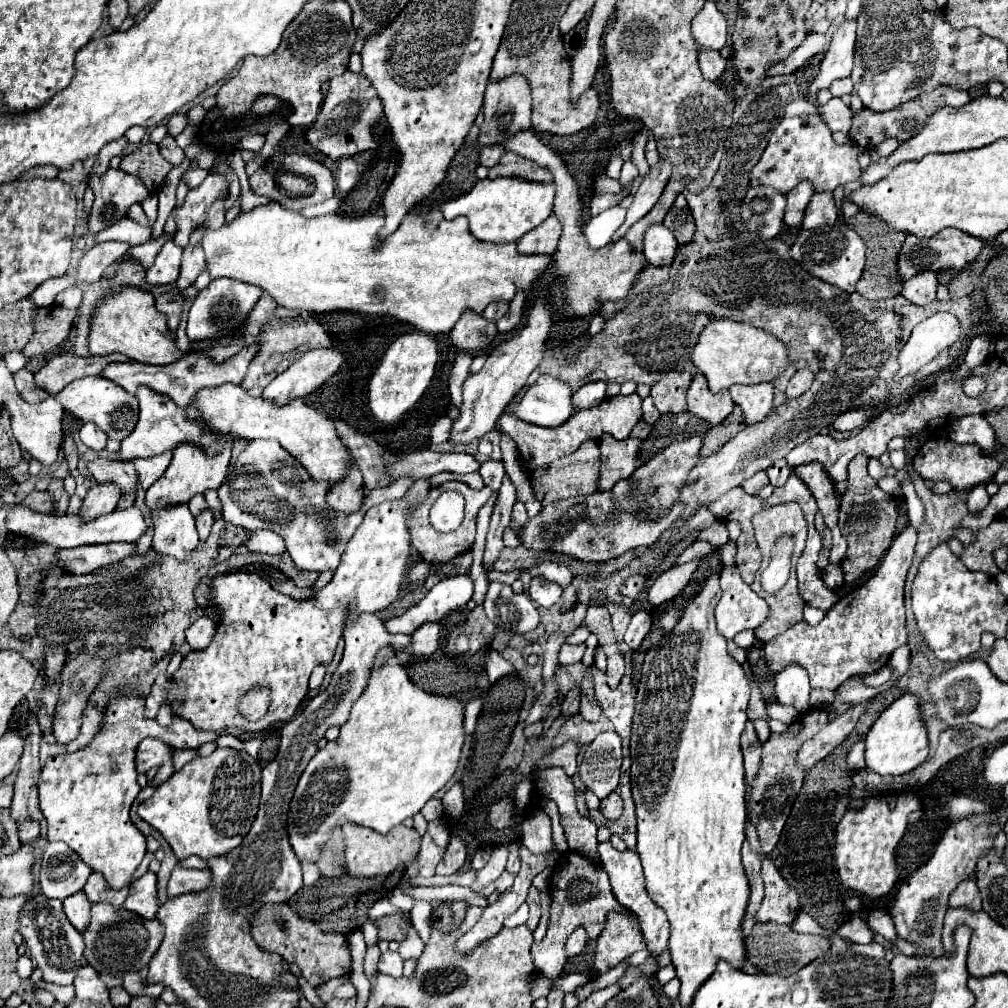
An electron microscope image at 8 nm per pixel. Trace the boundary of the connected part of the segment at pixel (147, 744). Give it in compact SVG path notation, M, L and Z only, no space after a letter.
M145 738L143 742L139 742L137 746L137 772L147 772L149 768L157 766L157 774L153 778L153 786L161 784L163 780L167 780L173 774L173 764L171 764L171 752L173 748L167 746L165 742L157 740L157 738Z

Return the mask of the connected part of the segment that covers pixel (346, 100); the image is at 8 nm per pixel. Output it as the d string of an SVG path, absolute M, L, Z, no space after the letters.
M347 70L345 74L331 80L319 116L307 132L307 142L315 150L323 152L333 160L341 156L353 156L357 152L379 146L379 140L375 138L373 130L381 120L383 120L383 104L375 88L371 86L371 80L365 78L363 74L353 74Z

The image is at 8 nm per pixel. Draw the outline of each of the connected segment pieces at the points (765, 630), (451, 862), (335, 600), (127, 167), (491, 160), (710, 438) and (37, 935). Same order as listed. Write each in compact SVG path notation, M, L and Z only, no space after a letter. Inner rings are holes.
M791 570L789 582L777 592L777 594L761 594L765 596L765 602L769 604L767 620L755 628L755 636L761 642L769 642L771 638L779 636L787 628L791 628L795 622L803 620L803 598L797 590L797 578L795 570Z
M455 834L451 838L449 846L447 846L447 852L445 852L443 860L437 866L437 874L439 876L451 876L451 874L455 874L463 866L465 856L467 856L467 846L465 846L463 838Z
M417 480L405 492L403 498L391 500L391 502L381 502L379 506L369 508L363 518L363 524L355 530L353 538L349 540L347 550L343 554L343 560L341 560L337 572L333 574L333 580L309 600L289 598L289 596L273 590L271 584L267 580L263 580L261 576L249 574L243 570L215 576L213 584L211 584L211 594L213 594L213 602L221 610L217 634L213 636L211 644L205 650L189 652L173 676L165 676L165 674L157 676L155 684L151 686L149 696L145 700L145 718L155 718L159 706L165 700L169 700L175 716L189 720L199 730L219 732L223 728L241 728L243 726L247 732L259 732L259 730L265 730L267 726L271 726L273 722L289 722L309 690L307 682L309 682L313 666L317 666L321 662L325 662L325 664L331 662L335 648L337 648L337 642L343 636L347 606L351 602L355 602L355 614L379 612L399 598L401 580L403 580L403 574L407 570L409 556L411 556L411 532L407 526L407 514L419 502L423 502L427 498L429 490L431 490L429 480ZM255 684L269 686L273 692L273 700L271 700L269 712L265 714L263 720L247 722L245 718L241 718L237 714L235 704L237 704L237 698Z
M147 142L137 146L137 150L125 154L121 160L121 168L127 174L141 178L149 192L159 192L173 166L161 158L157 144Z
M485 146L485 148L481 150L479 162L481 162L483 166L491 168L491 166L495 166L495 164L501 160L503 154L505 154L505 148L503 148L503 146Z
M723 420L721 424L713 426L705 436L703 436L703 448L701 448L701 456L711 456L715 454L727 440L731 440L737 432L741 432L745 428L745 420Z
M45 896L29 898L23 910L19 912L19 934L23 936L31 958L41 968L45 982L53 982L59 986L73 984L75 972L81 966L85 946L81 940L81 932L77 932L77 928L69 924L61 902L59 906L47 906Z

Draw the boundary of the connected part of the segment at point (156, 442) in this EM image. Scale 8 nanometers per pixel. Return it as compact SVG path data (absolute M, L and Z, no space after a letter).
M137 388L135 398L139 402L139 422L135 426L135 430L121 442L121 448L117 452L119 460L137 460L137 458L151 458L157 456L165 450L173 450L179 442L187 440L187 442L195 442L201 444L203 448L207 448L209 452L217 452L219 450L219 440L211 434L201 434L199 424L195 424L193 420L189 420L189 416L185 414L185 408L179 408L177 404L173 404L173 400L169 400L169 396L157 394L151 388Z

